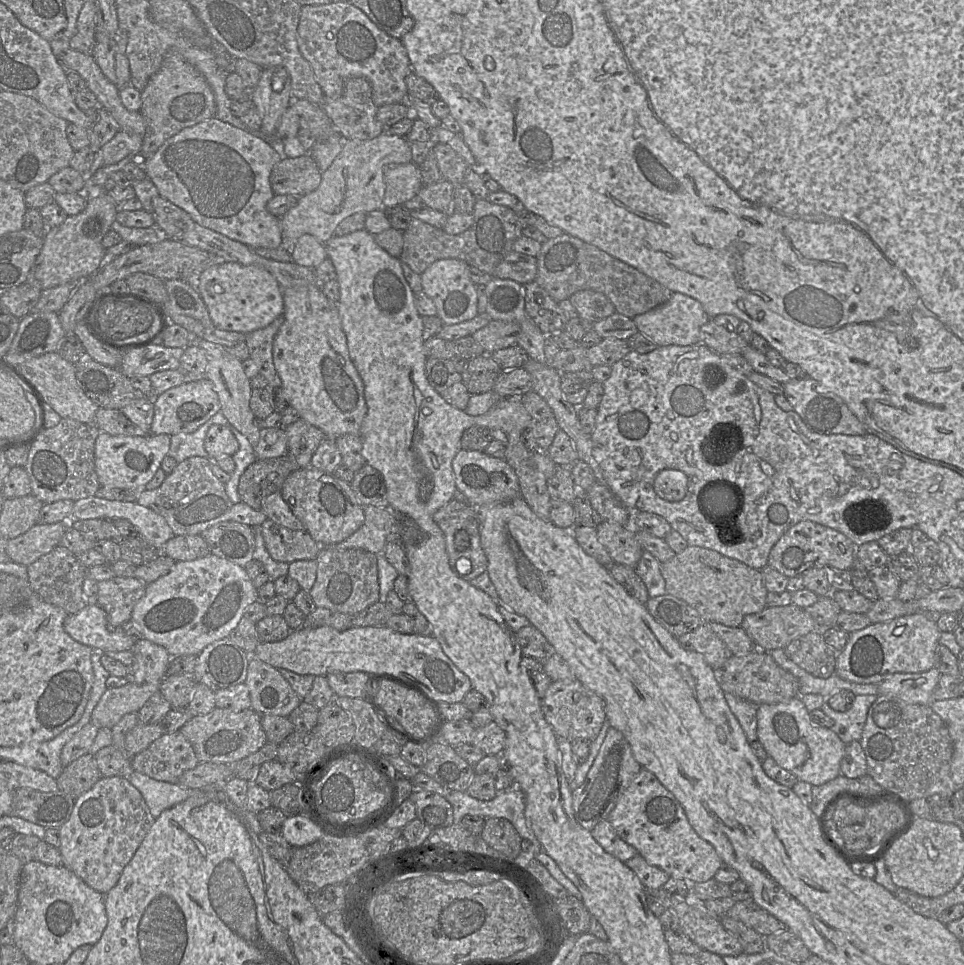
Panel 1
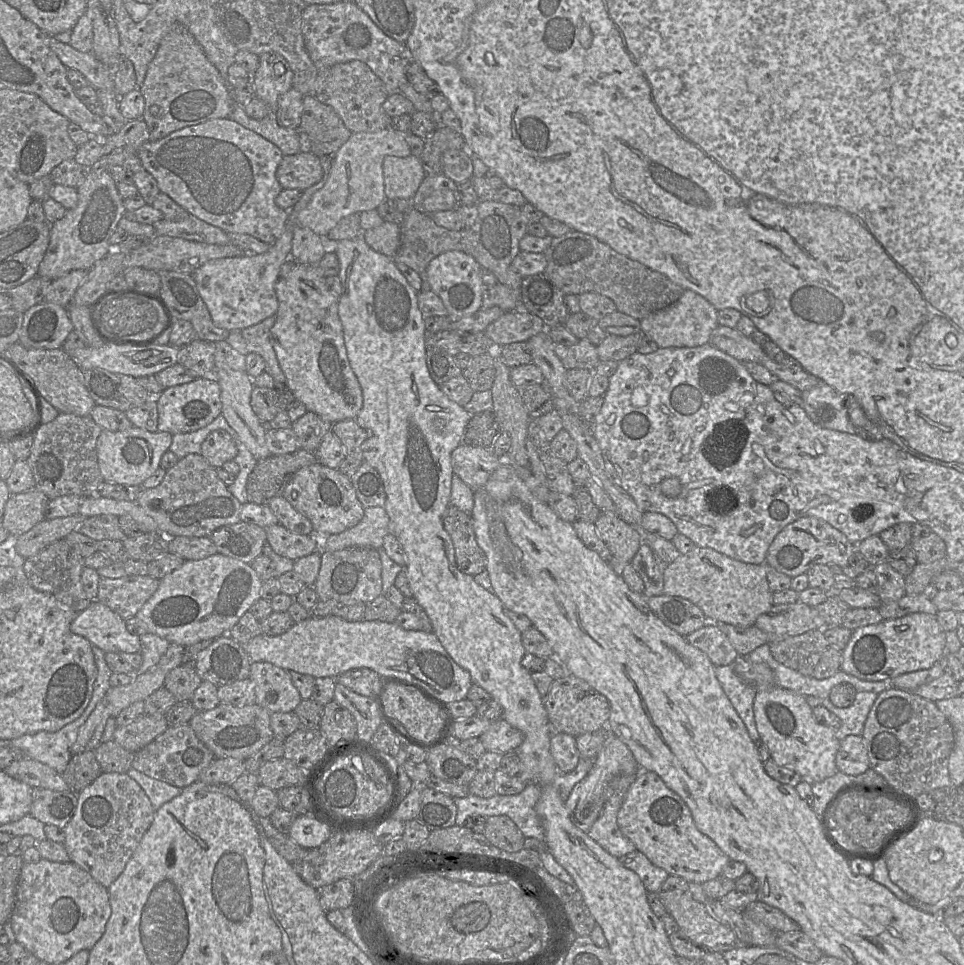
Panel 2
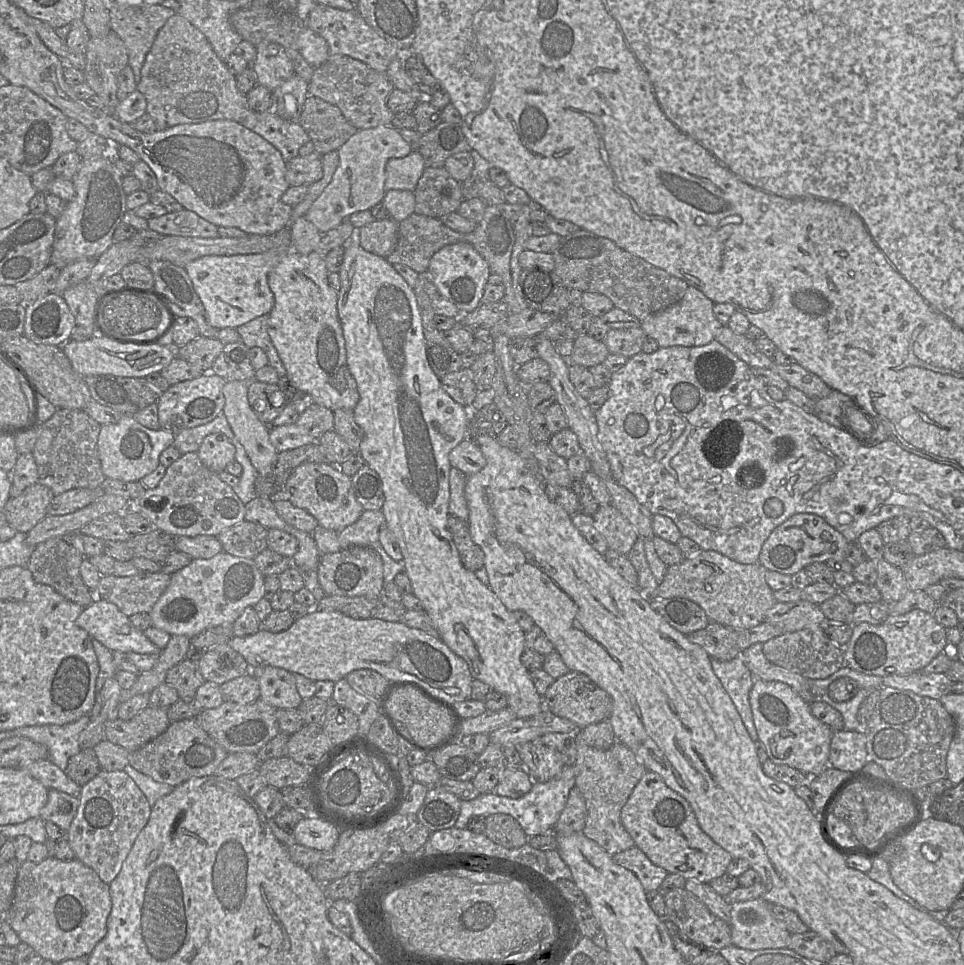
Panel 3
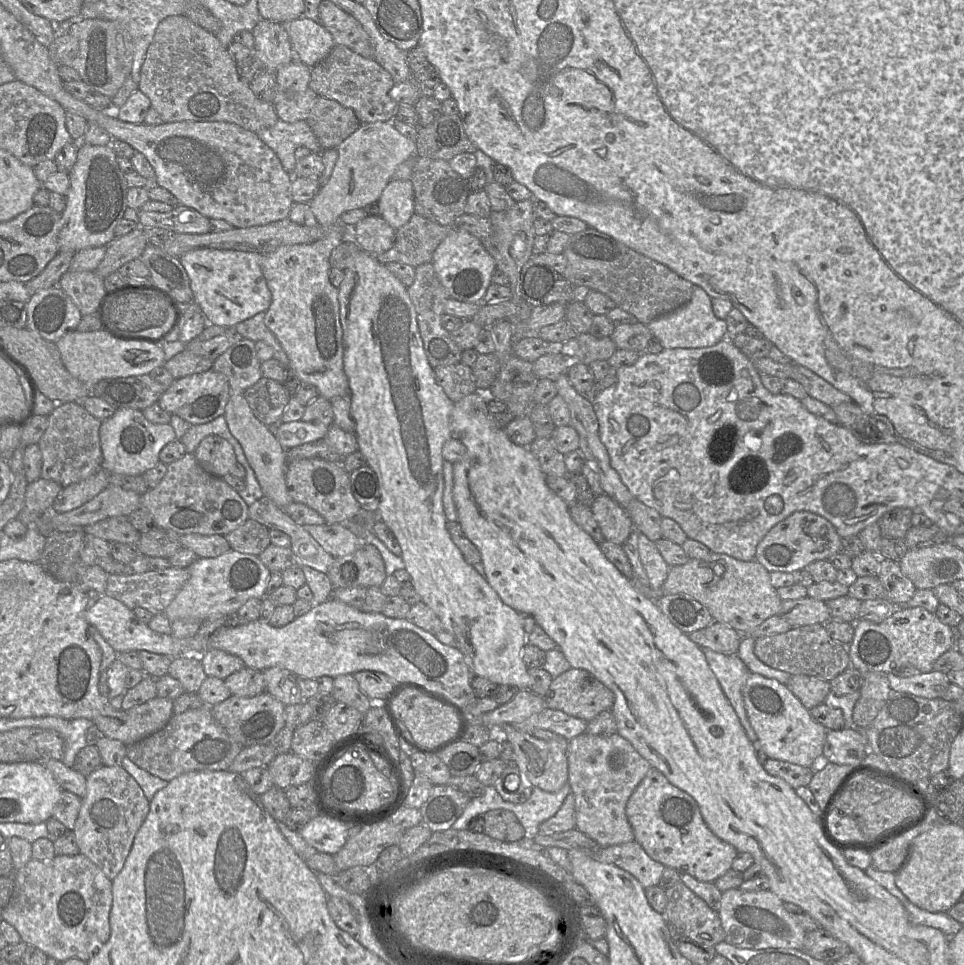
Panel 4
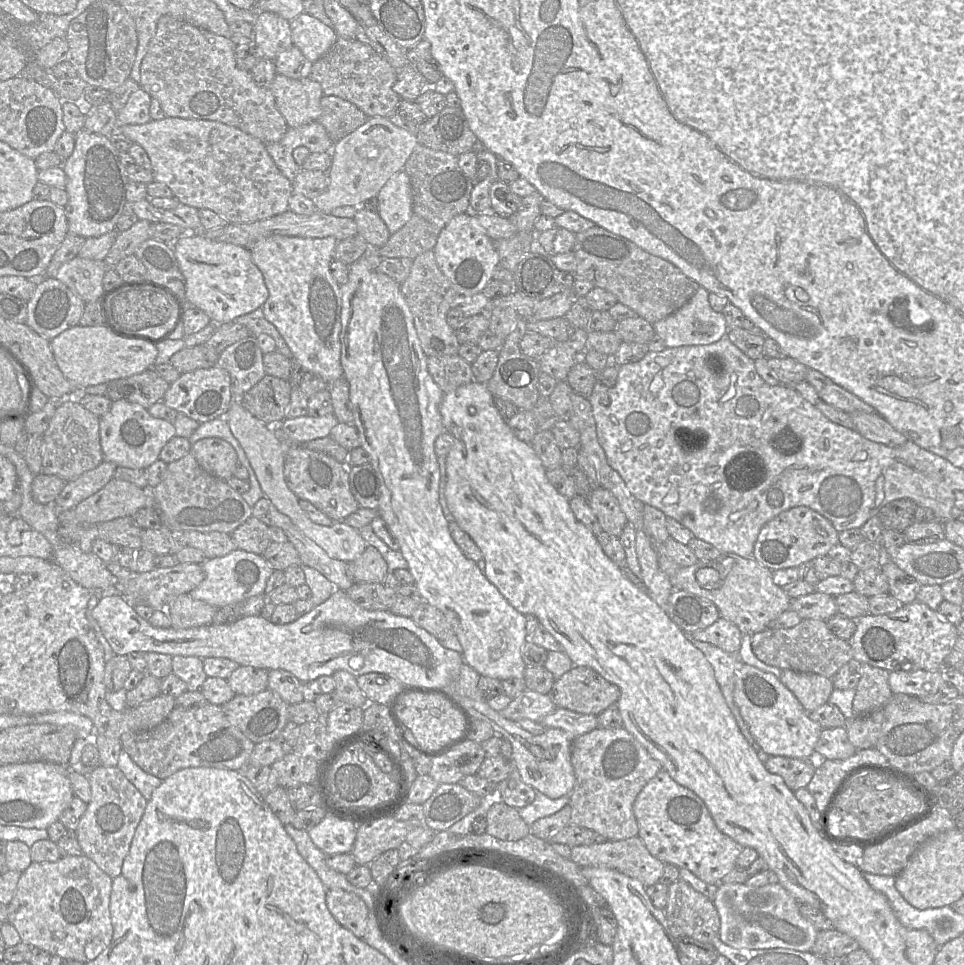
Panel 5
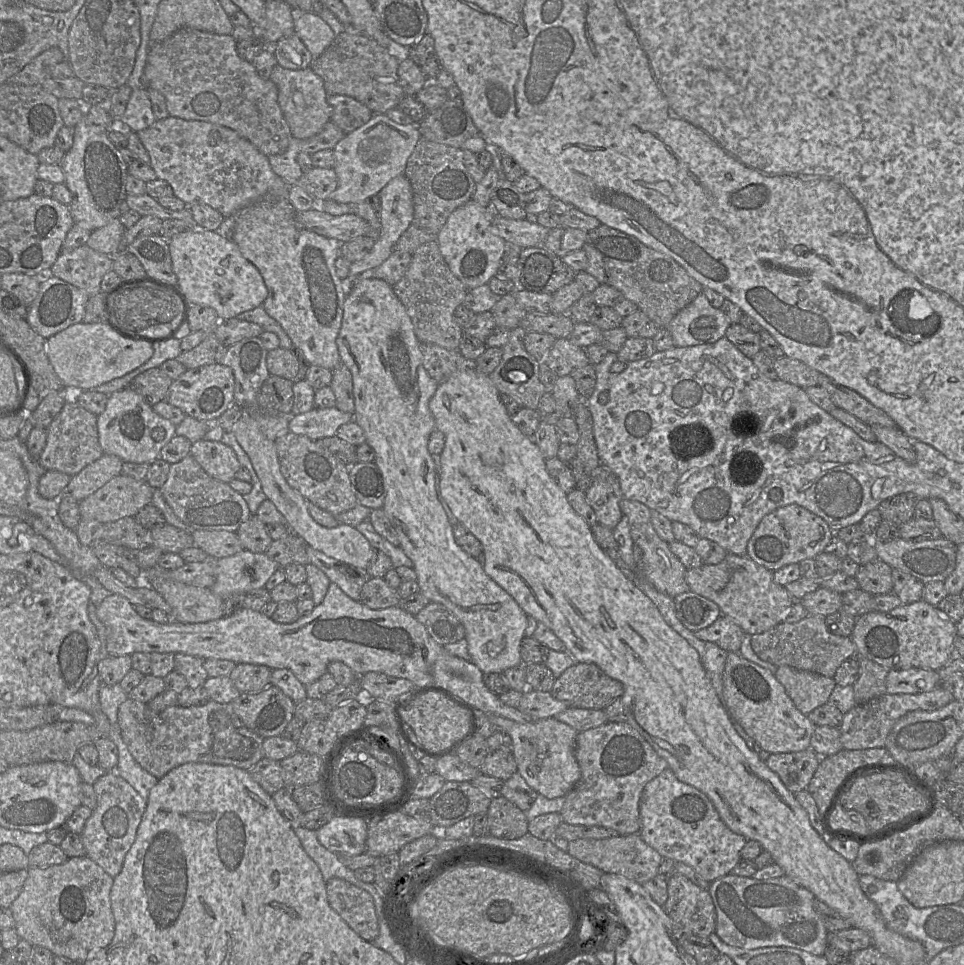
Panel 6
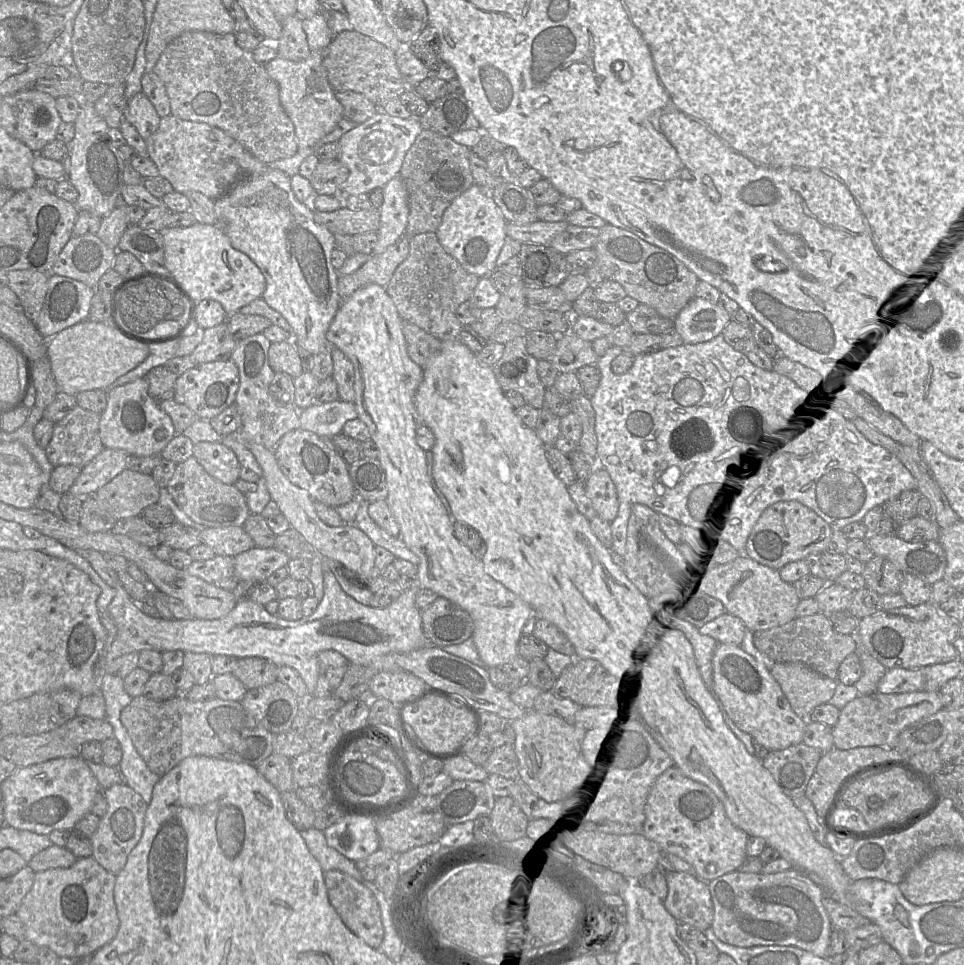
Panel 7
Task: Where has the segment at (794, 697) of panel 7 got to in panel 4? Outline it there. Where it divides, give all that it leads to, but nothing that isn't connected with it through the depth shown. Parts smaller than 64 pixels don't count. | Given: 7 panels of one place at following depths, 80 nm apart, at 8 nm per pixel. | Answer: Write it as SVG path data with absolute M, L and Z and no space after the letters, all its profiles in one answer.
M792 675L787 687L808 710L822 704L831 691L830 682L807 675Z

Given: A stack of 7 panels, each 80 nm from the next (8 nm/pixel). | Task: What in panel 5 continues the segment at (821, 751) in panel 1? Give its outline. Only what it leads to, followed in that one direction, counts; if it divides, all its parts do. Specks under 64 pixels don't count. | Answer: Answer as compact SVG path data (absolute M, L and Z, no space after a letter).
M741 663L735 675L734 701L751 735L769 756L809 759L823 728L809 717L795 695L769 672Z

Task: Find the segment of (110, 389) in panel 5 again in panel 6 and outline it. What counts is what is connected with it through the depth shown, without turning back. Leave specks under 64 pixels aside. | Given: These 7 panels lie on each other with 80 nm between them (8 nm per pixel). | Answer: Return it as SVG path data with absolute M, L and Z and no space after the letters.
M152 368L139 374L129 387L142 396L151 407L166 400L173 380L160 368Z

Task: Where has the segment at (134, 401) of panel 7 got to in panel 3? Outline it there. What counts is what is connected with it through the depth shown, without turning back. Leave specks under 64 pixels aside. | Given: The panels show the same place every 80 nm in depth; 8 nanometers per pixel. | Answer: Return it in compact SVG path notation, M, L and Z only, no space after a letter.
M122 414L118 423L101 427L98 455L106 478L126 482L140 481L160 465L160 454L174 443L175 435L172 429L151 430L138 423L132 415Z

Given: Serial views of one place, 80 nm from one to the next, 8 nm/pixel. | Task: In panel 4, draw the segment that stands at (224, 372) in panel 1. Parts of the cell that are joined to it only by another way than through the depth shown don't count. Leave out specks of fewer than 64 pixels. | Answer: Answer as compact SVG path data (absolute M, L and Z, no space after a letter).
M232 392L224 413L231 434L240 443L252 467L264 496L270 498L279 508L284 509L293 502L286 486L286 449L278 442L270 428L260 422L253 414L243 392Z

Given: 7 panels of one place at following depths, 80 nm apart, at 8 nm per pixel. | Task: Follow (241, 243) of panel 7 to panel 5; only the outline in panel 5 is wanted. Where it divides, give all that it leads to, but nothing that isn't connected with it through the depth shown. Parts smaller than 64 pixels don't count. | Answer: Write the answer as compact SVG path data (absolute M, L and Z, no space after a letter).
M271 235L257 241L250 249L254 264L262 272L269 296L262 306L265 318L272 323L290 348L294 364L304 372L320 376L330 384L343 377L341 365L341 292L331 274L330 264L339 241L332 236L325 238L303 238Z

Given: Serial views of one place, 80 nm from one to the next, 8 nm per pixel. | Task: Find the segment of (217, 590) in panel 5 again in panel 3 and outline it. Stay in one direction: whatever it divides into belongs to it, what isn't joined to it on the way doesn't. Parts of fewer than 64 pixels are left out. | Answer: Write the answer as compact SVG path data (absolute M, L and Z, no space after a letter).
M222 551L209 559L193 559L171 575L170 584L149 613L152 626L191 639L209 628L233 624L245 608L264 597L264 581L251 558Z

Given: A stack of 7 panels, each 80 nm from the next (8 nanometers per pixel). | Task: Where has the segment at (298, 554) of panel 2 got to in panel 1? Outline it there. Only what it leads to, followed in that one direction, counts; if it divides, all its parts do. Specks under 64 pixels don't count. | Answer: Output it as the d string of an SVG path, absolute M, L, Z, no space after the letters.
M267 518L261 525L261 533L270 556L279 562L315 559L322 548L304 530L291 530Z

